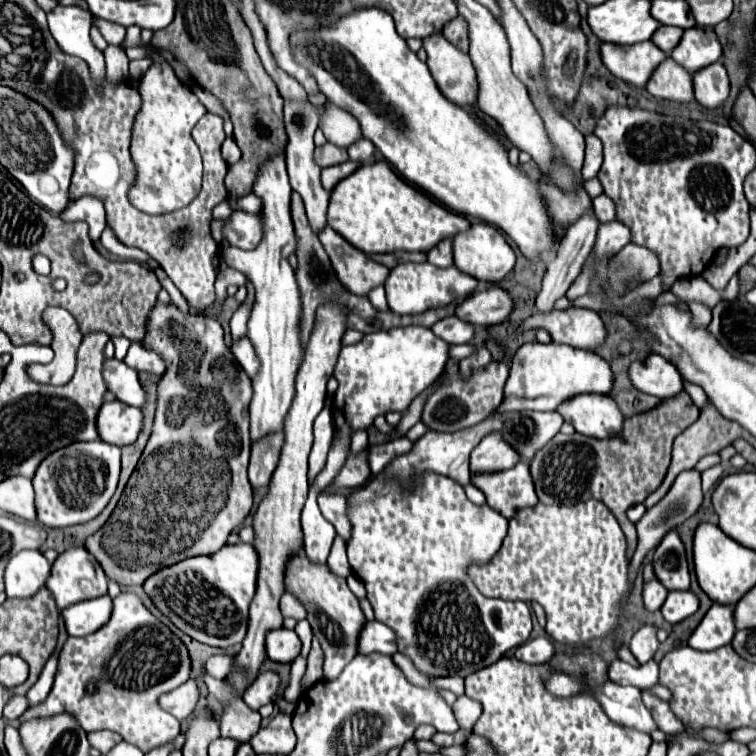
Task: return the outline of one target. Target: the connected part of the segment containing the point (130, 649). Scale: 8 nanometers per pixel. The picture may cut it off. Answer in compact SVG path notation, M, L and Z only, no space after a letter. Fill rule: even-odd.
M122 592L114 598L114 612L108 624L104 624L98 632L88 634L84 638L68 638L66 648L62 648L58 658L58 672L54 678L54 686L48 698L32 708L28 708L18 720L20 724L34 718L52 718L58 714L70 714L74 720L86 730L112 730L118 732L124 740L136 744L142 752L150 752L152 748L164 746L172 742L180 734L180 722L162 710L158 698L164 692L170 692L184 684L190 678L192 660L184 642L172 634L172 630L162 624L140 600L134 592Z

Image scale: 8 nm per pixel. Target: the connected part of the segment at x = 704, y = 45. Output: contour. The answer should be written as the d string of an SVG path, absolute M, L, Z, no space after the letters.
M690 28L684 32L678 48L670 54L672 60L676 60L682 68L686 68L690 74L718 62L722 58L720 42L714 34L714 30L702 30L702 28Z

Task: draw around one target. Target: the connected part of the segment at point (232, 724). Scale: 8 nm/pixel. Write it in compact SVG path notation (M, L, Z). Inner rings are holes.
M236 700L226 708L226 716L220 722L220 734L238 742L248 742L260 730L260 714L246 708L244 700Z

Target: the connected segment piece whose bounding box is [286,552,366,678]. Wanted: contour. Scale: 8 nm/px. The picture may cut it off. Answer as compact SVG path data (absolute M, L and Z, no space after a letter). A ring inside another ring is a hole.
M304 552L294 556L290 562L292 564L286 570L286 590L296 594L308 610L308 622L324 650L324 678L338 676L358 654L358 638L366 624L366 616L360 608L358 598L346 586L346 580L334 576L328 566L310 564Z

